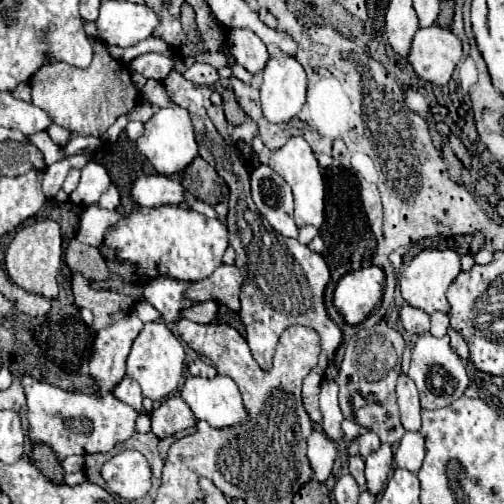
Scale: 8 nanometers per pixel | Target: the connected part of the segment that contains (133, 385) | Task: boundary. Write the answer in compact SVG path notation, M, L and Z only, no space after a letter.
M126 375L126 377L112 389L112 393L114 393L120 401L128 403L130 407L134 407L138 413L144 411L144 409L142 409L142 393L140 393L140 385L138 385L132 377Z

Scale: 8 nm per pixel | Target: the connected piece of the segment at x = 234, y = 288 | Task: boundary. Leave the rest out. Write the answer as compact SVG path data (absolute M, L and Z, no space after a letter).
M220 265L210 277L192 283L188 289L188 297L196 301L218 301L228 305L232 311L240 311L240 287L242 287L242 273L236 265Z

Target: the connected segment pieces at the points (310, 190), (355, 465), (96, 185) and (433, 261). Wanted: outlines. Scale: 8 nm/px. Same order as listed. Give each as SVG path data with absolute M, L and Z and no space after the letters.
M292 137L288 143L276 151L272 151L270 167L292 187L294 193L294 221L298 227L314 225L320 227L324 223L324 179L320 173L320 165L314 157L312 147L306 143L304 137Z
M350 457L350 473L356 479L358 487L364 489L366 487L366 479L364 479L364 459L362 457Z
M90 161L84 169L82 169L82 179L78 183L78 189L70 195L70 199L76 205L92 205L98 203L98 199L102 197L102 193L108 191L110 187L110 175L106 171L104 165Z
M424 249L420 251L400 273L400 291L402 297L408 305L412 307L420 307L426 313L434 313L434 311L450 311L448 299L446 299L446 289L450 287L452 279L460 273L460 255L454 249Z

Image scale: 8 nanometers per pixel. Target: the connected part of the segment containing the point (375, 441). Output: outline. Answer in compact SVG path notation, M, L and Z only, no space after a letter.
M366 431L358 437L358 445L360 445L360 455L366 457L370 455L372 451L376 451L376 447L380 447L380 439L374 431Z

